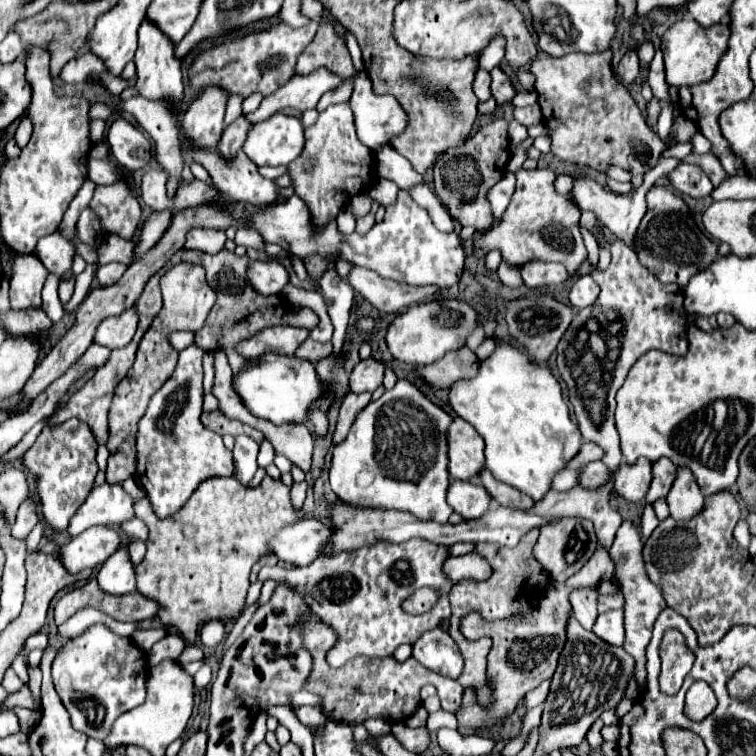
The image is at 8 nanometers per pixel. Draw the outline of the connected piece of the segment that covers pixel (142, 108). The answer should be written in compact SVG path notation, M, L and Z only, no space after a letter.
M129 98L125 104L121 102L123 110L133 114L135 120L139 122L139 126L157 142L157 162L171 174L169 180L169 196L173 196L175 188L177 188L177 180L181 178L181 170L183 170L183 154L181 154L181 136L179 136L179 128L177 128L177 116L171 112L171 106L167 102L151 102L145 98Z

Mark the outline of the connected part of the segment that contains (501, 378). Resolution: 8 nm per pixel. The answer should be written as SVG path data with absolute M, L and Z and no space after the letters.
M499 338L495 352L481 360L475 378L449 386L451 410L465 418L485 440L485 468L501 482L515 486L533 500L541 500L551 478L577 454L581 432L571 424L561 386L547 366L533 364L507 338Z

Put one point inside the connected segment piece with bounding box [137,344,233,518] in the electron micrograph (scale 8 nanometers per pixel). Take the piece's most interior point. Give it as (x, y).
(176, 452)

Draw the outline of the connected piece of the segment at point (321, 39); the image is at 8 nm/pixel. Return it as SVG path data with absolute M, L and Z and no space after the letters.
M327 24L319 26L313 42L297 58L297 74L315 72L317 68L325 68L337 76L343 76L343 80L349 80L357 74L347 46Z

